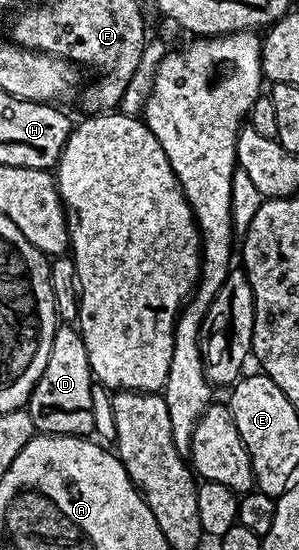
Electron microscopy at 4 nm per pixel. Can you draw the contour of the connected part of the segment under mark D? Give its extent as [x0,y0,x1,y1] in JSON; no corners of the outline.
[26,326,94,437]

